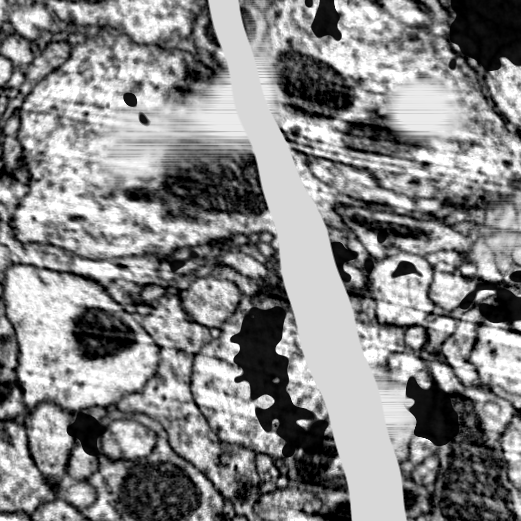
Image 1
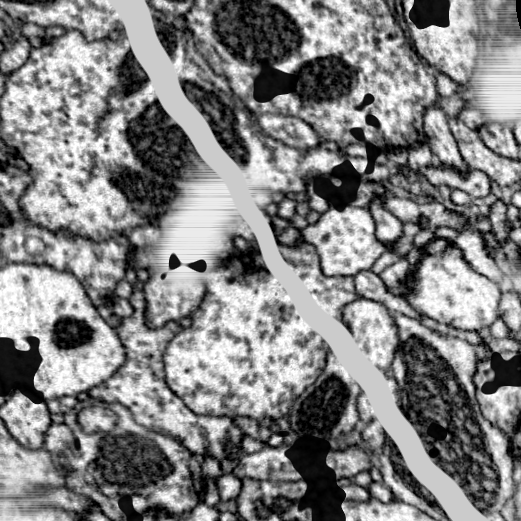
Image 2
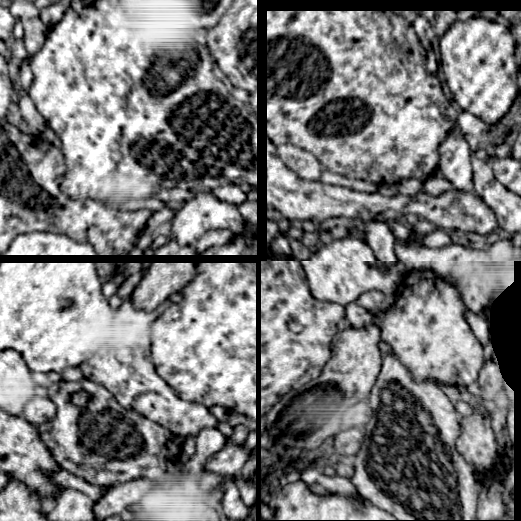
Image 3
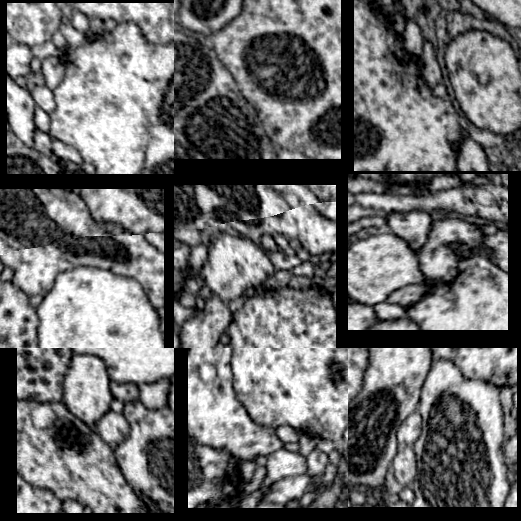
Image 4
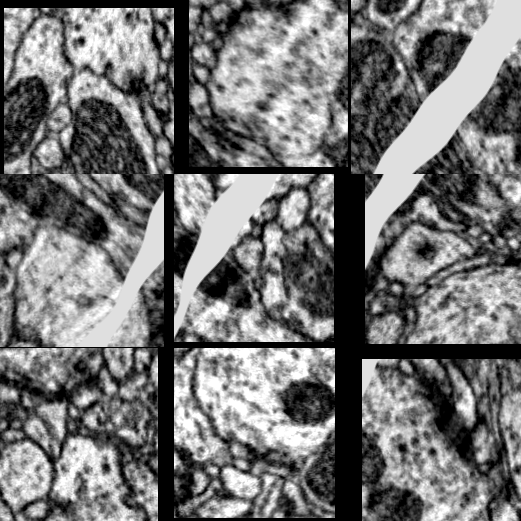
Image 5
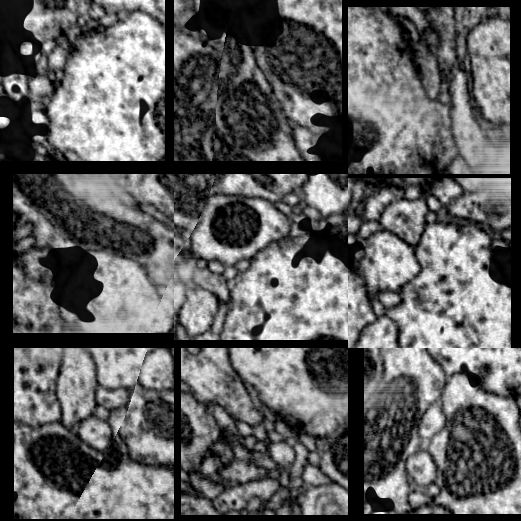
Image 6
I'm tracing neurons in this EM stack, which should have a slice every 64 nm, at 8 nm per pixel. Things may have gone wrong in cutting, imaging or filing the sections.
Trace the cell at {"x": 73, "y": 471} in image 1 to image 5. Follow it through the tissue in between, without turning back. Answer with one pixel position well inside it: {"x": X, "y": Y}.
{"x": 249, "y": 253}

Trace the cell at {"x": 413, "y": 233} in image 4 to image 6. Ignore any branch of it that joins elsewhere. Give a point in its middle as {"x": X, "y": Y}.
{"x": 405, "y": 218}

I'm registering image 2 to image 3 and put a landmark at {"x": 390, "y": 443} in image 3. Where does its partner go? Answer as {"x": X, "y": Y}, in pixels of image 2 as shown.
{"x": 427, "y": 418}

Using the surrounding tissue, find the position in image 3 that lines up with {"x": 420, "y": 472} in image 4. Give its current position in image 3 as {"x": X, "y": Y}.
{"x": 368, "y": 449}

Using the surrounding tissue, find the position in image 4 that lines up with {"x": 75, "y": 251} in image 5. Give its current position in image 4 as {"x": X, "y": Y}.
{"x": 106, "y": 285}

